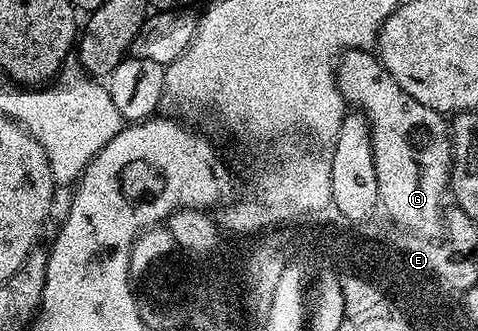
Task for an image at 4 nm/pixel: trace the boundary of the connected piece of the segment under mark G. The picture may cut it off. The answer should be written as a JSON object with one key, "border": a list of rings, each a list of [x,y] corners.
{"border":[[[349,48],[342,56],[338,57],[337,67],[335,69],[335,81],[337,86],[341,90],[343,97],[347,99],[348,105],[354,106],[358,111],[363,113],[365,119],[367,119],[367,125],[371,127],[371,141],[373,142],[373,166],[377,170],[377,190],[379,191],[379,202],[382,208],[382,211],[387,211],[385,214],[387,220],[394,220],[396,222],[403,221],[403,224],[407,224],[407,227],[419,229],[419,232],[433,233],[436,232],[436,224],[438,224],[438,211],[439,211],[439,195],[444,194],[448,191],[450,182],[451,182],[451,129],[449,127],[448,121],[445,119],[444,113],[433,110],[432,108],[426,108],[421,106],[421,102],[417,102],[417,98],[409,98],[409,94],[405,94],[405,90],[401,90],[401,86],[397,86],[397,82],[393,82],[393,78],[389,74],[389,70],[385,70],[385,66],[380,62],[378,55],[374,51],[364,50],[362,48]]]}

